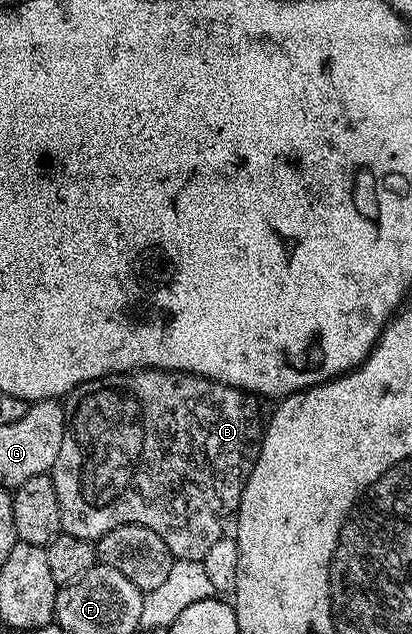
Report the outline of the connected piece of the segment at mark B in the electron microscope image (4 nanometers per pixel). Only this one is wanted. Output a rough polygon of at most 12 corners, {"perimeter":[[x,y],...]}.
{"perimeter":[[160,368],[66,397],[61,533],[224,539],[261,401]]}

